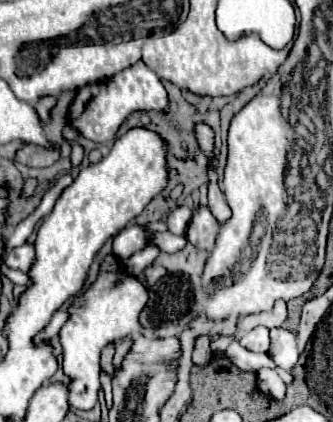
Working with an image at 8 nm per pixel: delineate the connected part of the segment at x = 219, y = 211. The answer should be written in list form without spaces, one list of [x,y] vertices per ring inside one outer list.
[[[210,171],[210,191],[208,191],[208,207],[212,211],[212,215],[218,219],[220,225],[224,225],[232,211],[224,199],[224,193],[218,189],[218,183],[216,183],[216,171]]]

